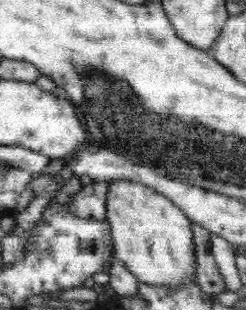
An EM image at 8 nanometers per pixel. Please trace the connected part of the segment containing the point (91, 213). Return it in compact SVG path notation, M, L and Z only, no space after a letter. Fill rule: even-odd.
M108 180L93 181L71 199L67 208L83 219L105 220L107 215Z

